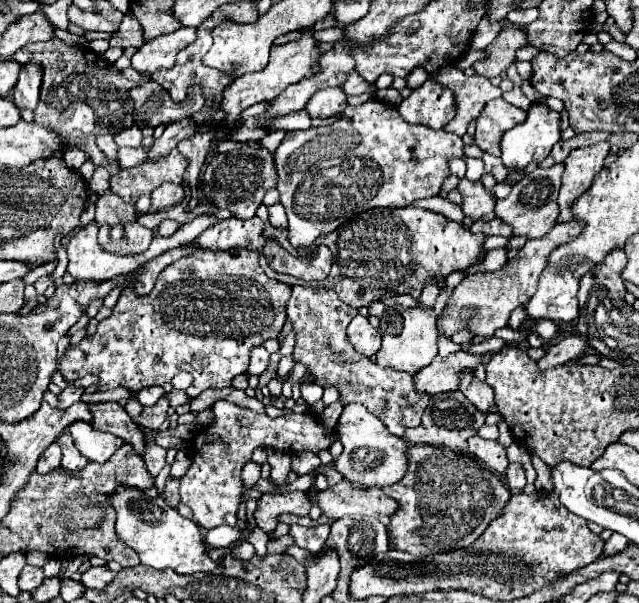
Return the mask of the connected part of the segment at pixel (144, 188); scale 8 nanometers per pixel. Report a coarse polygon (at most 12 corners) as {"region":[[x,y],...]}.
{"region":[[172,151],[122,169],[110,191],[136,203],[162,183],[182,185],[188,159]]}

